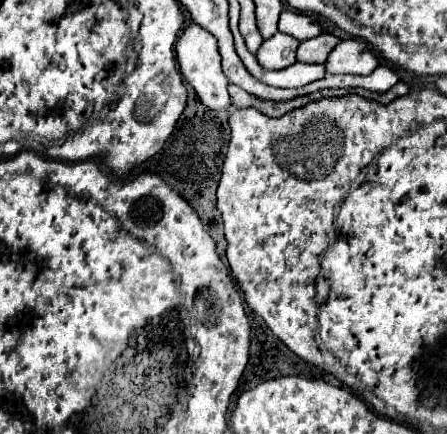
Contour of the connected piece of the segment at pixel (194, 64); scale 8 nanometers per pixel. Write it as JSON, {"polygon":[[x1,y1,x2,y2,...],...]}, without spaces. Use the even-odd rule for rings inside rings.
{"polygon":[[190,23,176,41,176,59,180,65,182,77,194,87,196,95,208,109,228,109,230,95,228,95,228,79,220,69,220,55,216,49,216,37,210,35,206,29]]}

